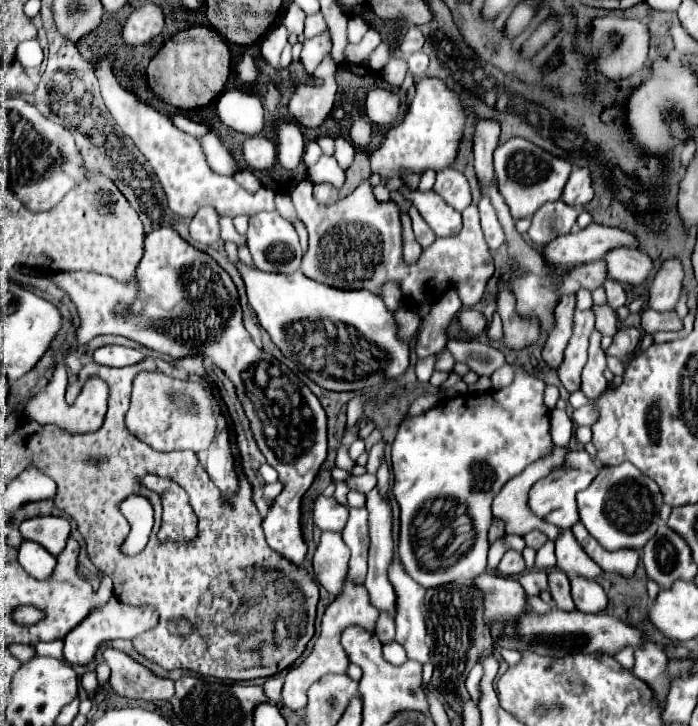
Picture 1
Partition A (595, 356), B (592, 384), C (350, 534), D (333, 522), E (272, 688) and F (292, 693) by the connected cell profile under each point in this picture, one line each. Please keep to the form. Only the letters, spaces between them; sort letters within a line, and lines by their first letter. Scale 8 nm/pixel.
A B
C
D
E
F

